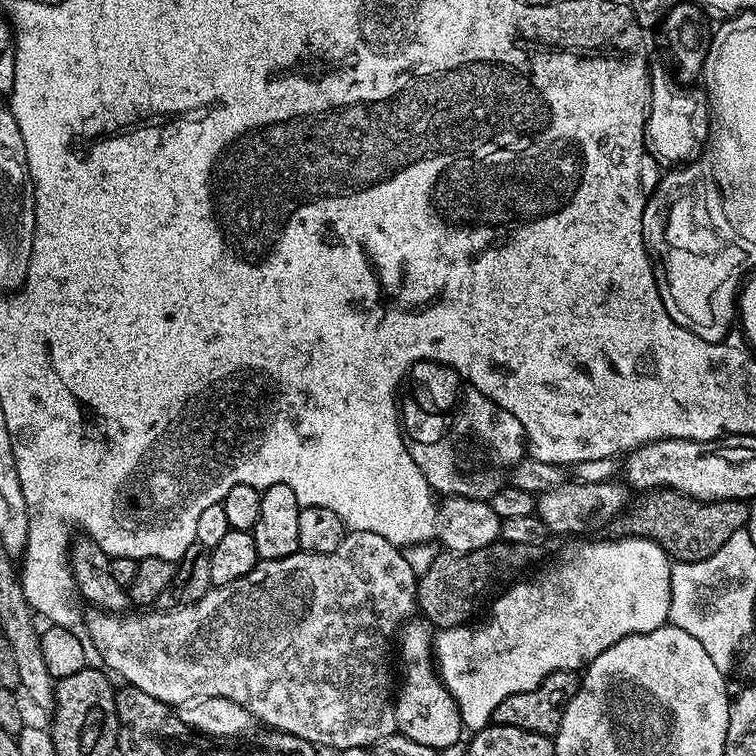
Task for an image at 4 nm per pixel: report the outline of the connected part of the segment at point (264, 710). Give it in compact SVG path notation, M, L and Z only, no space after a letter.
M349 531L338 546L338 550L327 552L326 554L318 554L317 552L305 552L303 550L290 554L286 558L278 558L277 560L260 560L254 570L250 570L250 574L246 574L246 578L238 578L238 582L230 582L226 586L213 586L212 589L202 598L198 598L198 602L194 602L190 606L182 606L181 608L173 608L171 610L144 610L141 616L128 616L129 614L117 614L114 612L93 611L93 616L86 620L86 628L88 624L87 639L90 641L91 647L96 648L100 654L103 667L109 673L117 672L124 679L125 685L142 690L146 694L150 694L150 698L160 700L169 706L179 706L187 704L190 700L221 700L222 698L230 698L230 702L238 702L238 706L242 706L246 710L250 710L250 714L261 725L267 726L269 729L285 732L286 734L294 734L298 738L302 738L306 742L315 744L321 749L337 748L343 750L346 748L367 748L371 749L382 738L390 738L390 734L397 732L396 730L396 702L394 699L394 676L388 673L388 655L393 655L394 641L397 639L398 633L403 629L405 623L413 619L414 613L417 611L416 603L416 586L418 583L418 572L412 569L412 564L404 556L397 545L386 542L386 538L382 538L382 534L370 534L369 532Z

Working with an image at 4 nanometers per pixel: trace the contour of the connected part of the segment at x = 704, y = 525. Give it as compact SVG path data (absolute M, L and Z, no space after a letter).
M652 490L647 493L645 500L640 500L631 505L627 510L620 513L612 521L611 531L616 532L617 537L641 536L652 540L658 546L662 546L673 561L701 560L710 554L714 554L726 542L730 542L733 534L745 531L748 523L748 504L743 500L691 500L689 496L681 496L679 492L667 490Z

